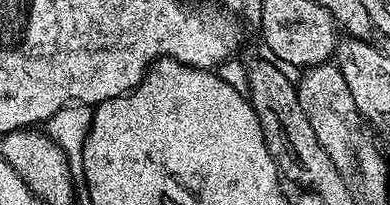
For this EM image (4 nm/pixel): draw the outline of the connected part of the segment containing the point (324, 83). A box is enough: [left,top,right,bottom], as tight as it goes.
[297,60,361,176]

